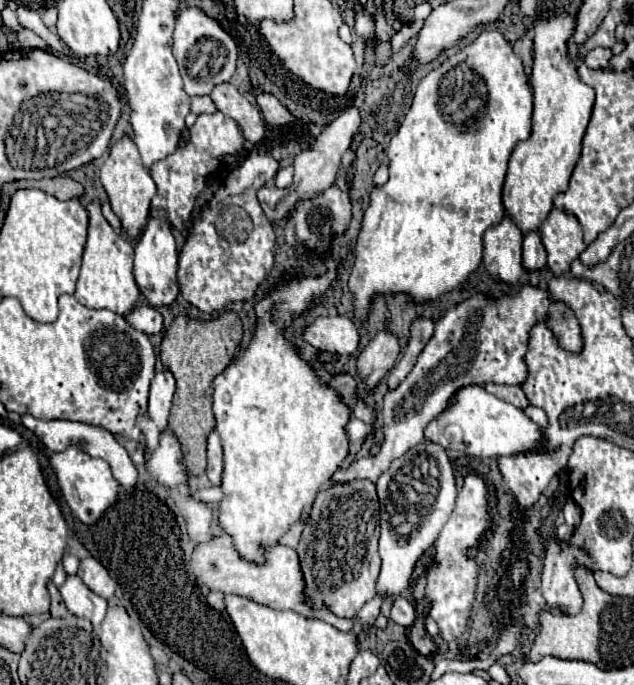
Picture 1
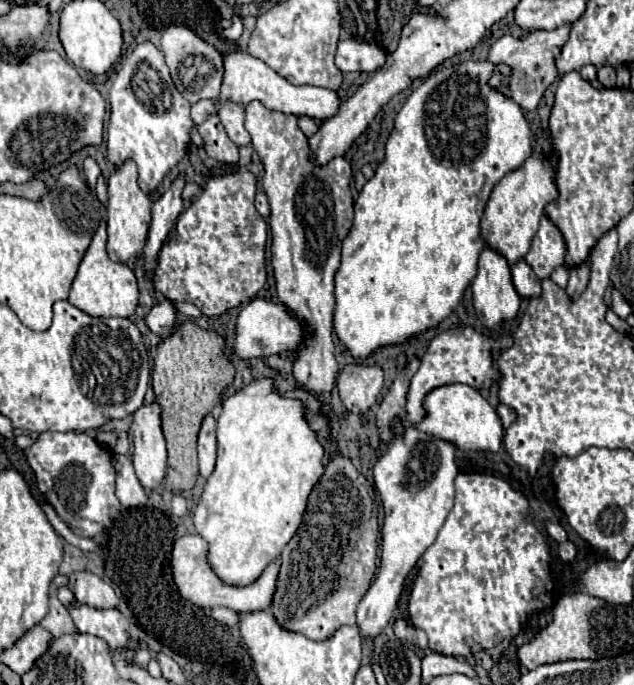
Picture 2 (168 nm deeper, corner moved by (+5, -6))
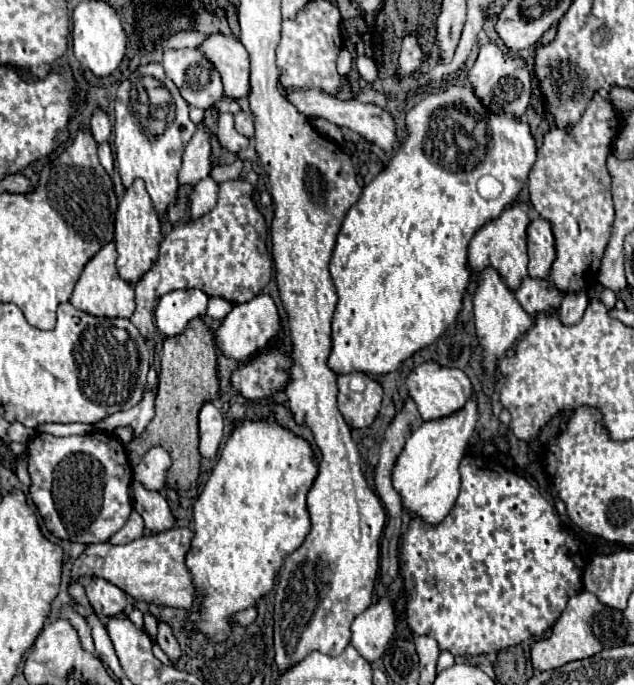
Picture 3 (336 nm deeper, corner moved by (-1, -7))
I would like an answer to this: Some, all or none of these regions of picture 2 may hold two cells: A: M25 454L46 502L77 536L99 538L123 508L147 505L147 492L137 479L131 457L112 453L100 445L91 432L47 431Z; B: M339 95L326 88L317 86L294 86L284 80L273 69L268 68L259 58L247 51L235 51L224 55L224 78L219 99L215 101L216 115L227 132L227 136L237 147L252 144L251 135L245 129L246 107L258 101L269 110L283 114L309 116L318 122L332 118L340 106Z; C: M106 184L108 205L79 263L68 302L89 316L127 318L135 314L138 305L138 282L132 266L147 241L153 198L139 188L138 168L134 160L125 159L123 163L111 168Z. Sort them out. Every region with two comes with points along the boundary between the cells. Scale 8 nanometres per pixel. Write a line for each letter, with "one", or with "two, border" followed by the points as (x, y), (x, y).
A: two, border (112, 453), (111, 464), (115, 473), (114, 494), (123, 507)
B: two, border (218, 99), (235, 101), (246, 106)
C: two, border (104, 217), (107, 234), (106, 252), (115, 261), (126, 262), (131, 266)

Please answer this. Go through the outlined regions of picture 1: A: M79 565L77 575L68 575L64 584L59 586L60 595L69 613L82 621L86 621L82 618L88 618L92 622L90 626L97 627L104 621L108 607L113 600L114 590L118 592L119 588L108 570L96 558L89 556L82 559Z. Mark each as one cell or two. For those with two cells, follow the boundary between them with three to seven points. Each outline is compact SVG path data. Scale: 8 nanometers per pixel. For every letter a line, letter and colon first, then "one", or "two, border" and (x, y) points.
A: two, border (77, 574), (95, 593), (110, 602)

